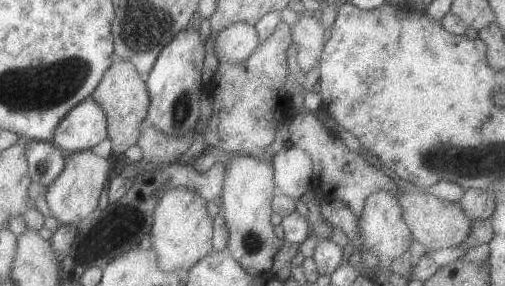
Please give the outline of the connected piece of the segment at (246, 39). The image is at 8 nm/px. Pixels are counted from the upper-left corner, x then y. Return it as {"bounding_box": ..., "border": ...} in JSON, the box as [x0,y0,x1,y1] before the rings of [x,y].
{"bounding_box":[214,22,260,64],"border":[[[237,22],[220,31],[214,43],[214,54],[220,63],[240,64],[254,54],[260,43],[254,25]]]}

